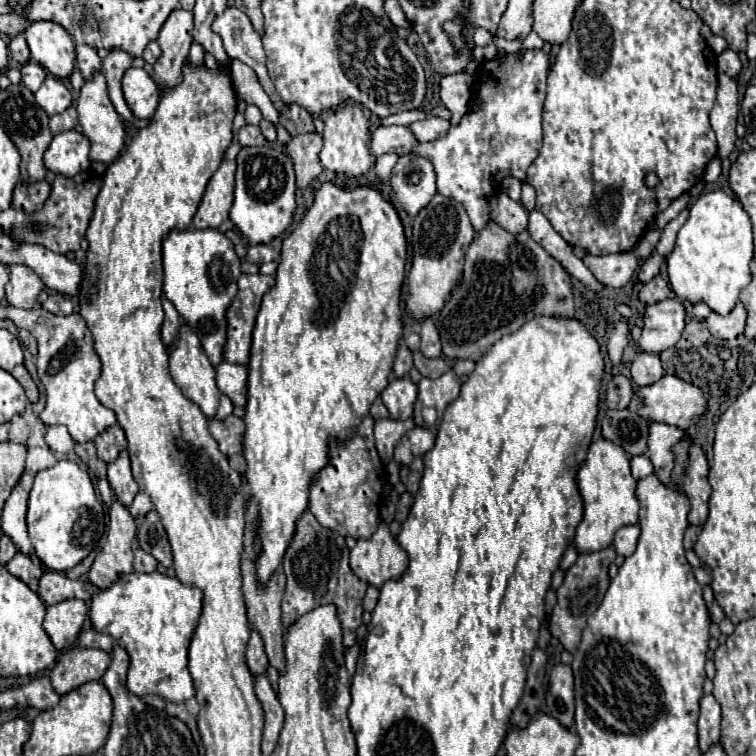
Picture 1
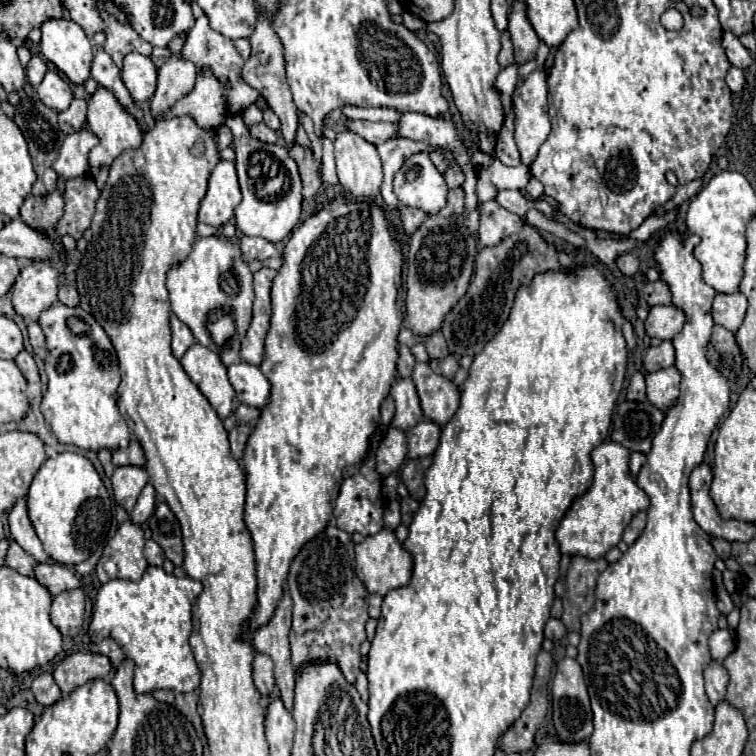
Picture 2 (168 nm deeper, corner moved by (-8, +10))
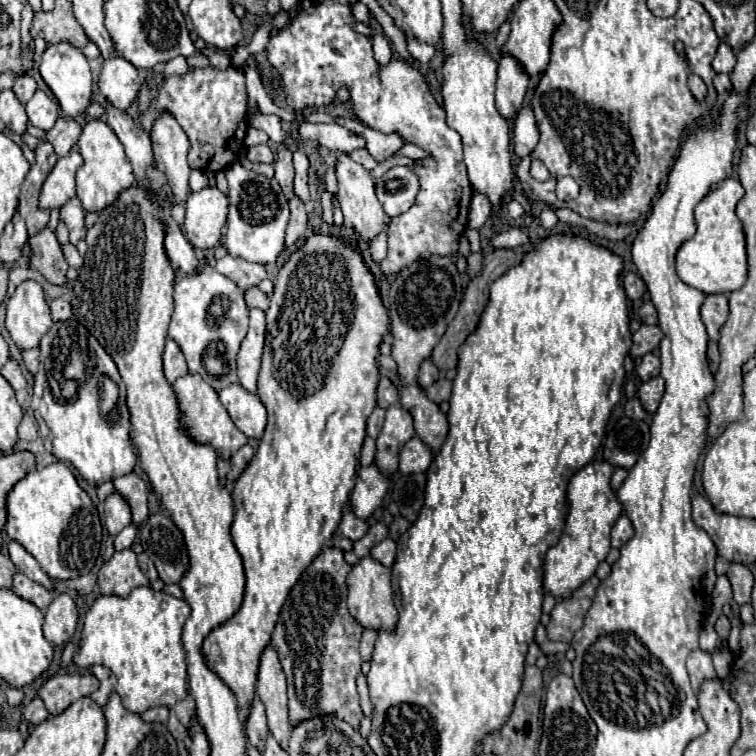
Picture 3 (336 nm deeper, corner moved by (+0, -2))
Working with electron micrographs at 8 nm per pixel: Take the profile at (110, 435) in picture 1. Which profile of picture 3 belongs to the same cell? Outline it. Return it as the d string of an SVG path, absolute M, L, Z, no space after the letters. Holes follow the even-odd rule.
M131 472L127 476L119 476L113 480L113 486L119 494L123 494L131 506L133 522L141 524L147 518L147 486L139 474Z

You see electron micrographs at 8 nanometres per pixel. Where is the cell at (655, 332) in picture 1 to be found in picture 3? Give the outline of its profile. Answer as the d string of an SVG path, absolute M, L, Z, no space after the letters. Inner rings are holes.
M641 324L641 328L633 334L631 354L633 354L633 356L645 356L645 354L651 352L653 348L657 348L661 340L663 340L663 330L661 330L659 326Z

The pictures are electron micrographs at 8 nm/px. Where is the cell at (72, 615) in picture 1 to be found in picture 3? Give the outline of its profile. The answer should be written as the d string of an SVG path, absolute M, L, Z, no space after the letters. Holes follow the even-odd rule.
M57 594L55 600L49 604L43 622L43 634L51 644L65 644L77 628L77 606L67 594Z

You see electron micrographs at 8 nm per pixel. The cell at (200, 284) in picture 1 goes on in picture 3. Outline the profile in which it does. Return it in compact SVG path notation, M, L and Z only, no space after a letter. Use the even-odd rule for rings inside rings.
M205 262L201 264L195 272L187 274L185 278L181 278L175 284L175 312L171 316L171 324L167 330L167 336L173 338L181 352L185 354L187 366L191 372L199 372L215 390L225 388L231 382L237 382L237 374L235 374L235 356L239 352L239 346L247 334L247 322L249 322L249 310L245 304L245 296L243 290L229 280L227 276L215 272L215 268ZM213 340L221 340L229 352L229 360L227 360L227 374L223 376L211 376L205 366L203 366L203 352L207 348L209 342Z

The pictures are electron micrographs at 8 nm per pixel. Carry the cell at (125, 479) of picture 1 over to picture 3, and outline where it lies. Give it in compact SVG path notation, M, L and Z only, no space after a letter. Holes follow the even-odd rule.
M117 490L105 500L105 524L109 534L113 536L117 536L127 524L131 524L131 508Z

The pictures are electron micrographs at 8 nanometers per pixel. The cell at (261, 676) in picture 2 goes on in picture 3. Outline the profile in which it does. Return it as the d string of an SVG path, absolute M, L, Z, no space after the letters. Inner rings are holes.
M255 696L251 702L249 716L245 720L245 730L247 730L249 744L257 746L263 752L263 744L265 744L265 736L267 736L269 728L267 728L267 718L265 718L265 706L259 696Z

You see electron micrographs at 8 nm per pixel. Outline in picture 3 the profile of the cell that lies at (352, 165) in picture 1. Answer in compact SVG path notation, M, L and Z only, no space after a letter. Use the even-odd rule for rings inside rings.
M339 154L337 156L337 198L339 198L339 206L343 210L343 218L345 224L351 226L355 232L359 232L359 236L367 242L371 242L383 228L383 224L389 220L387 214L383 212L377 196L375 196L375 182L373 176L369 174L369 170L365 170L361 164L355 164L355 160L351 160L349 154Z

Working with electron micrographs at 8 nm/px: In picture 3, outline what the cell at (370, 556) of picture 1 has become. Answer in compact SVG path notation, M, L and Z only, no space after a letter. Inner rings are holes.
M371 556L361 558L357 564L351 566L351 572L347 576L347 588L349 588L349 598L347 598L347 608L351 616L361 622L365 628L383 628L383 630L393 630L397 622L397 608L395 608L395 592L391 586L391 570L377 562Z

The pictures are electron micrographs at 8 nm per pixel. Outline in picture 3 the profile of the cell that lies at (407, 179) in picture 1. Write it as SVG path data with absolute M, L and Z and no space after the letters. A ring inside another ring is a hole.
M395 166L375 180L377 198L387 216L399 216L407 212L419 194L419 178L411 168Z

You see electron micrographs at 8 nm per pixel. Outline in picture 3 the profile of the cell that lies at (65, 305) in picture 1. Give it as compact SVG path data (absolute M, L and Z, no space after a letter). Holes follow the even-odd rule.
M57 298L57 300L51 300L49 302L49 308L51 308L51 316L53 320L69 320L71 318L71 304L63 298Z

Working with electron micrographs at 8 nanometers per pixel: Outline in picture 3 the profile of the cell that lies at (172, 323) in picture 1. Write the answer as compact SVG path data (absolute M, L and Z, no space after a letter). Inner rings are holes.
M167 340L165 344L165 352L163 352L163 370L165 370L165 378L173 384L179 376L187 374L187 362L185 356L181 352L181 348L175 344L175 340Z

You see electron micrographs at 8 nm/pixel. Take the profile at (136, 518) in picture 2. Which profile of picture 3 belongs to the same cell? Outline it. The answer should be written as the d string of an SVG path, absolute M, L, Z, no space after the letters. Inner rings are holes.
M129 524L127 528L123 528L123 530L117 534L117 538L115 538L115 550L125 550L125 548L129 548L129 546L133 544L135 536L137 536L137 526L135 526L135 524Z

